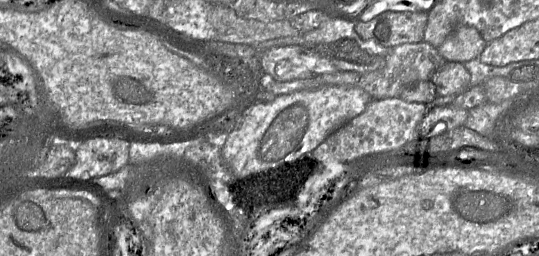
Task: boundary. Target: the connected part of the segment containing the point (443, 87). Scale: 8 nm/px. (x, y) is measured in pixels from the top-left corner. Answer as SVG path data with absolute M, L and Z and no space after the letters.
M447 61L430 78L438 96L461 94L470 88L471 75L464 62Z

